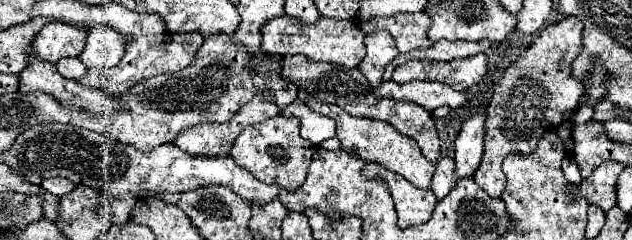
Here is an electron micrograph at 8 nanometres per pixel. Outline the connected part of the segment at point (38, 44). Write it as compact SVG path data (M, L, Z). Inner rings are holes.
M47 24L33 42L33 54L41 62L57 64L61 58L75 58L85 44L85 32L69 24Z

